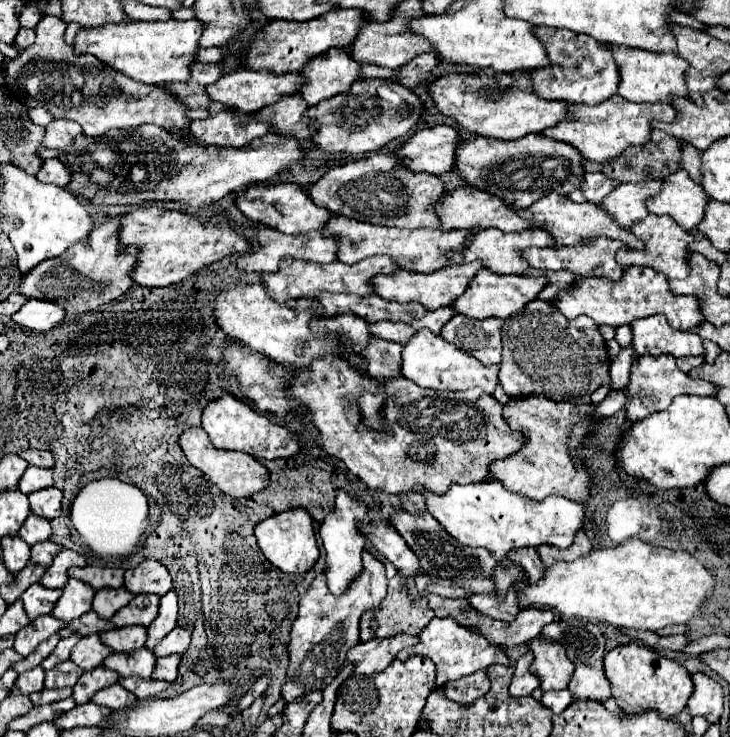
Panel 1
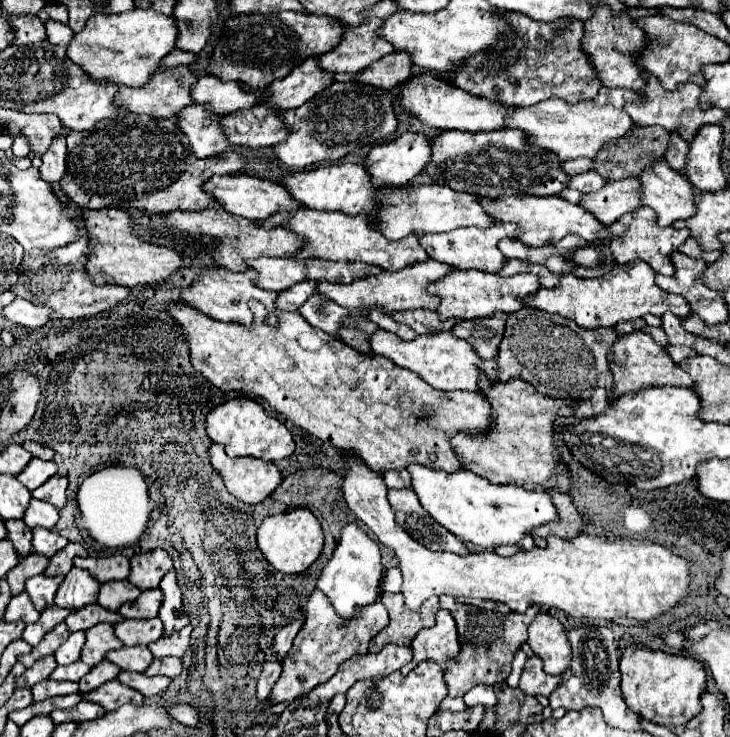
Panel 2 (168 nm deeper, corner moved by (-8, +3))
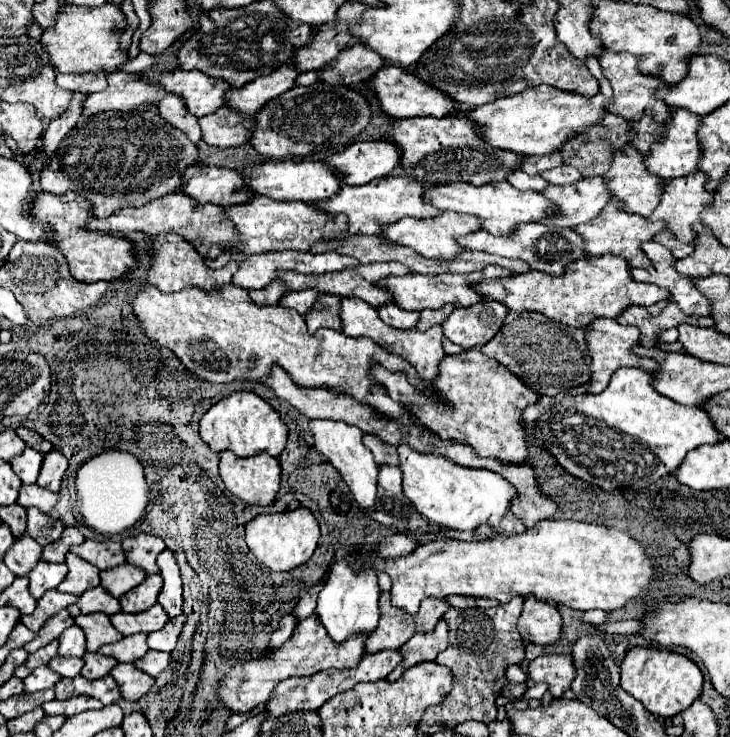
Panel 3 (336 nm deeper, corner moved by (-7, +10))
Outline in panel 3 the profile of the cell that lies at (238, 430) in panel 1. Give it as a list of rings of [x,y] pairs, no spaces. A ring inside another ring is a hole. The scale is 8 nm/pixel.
[[[236,391],[206,411],[200,419],[200,437],[216,453],[232,451],[238,457],[250,457],[266,451],[268,455],[278,457],[286,447],[288,427],[262,397],[252,391]]]

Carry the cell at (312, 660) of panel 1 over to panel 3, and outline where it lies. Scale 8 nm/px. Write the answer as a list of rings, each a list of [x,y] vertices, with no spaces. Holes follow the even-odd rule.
[[[314,613],[308,619],[300,621],[296,625],[292,637],[288,639],[288,643],[284,643],[272,655],[264,653],[260,659],[246,661],[246,663],[234,667],[232,671],[228,671],[228,675],[220,683],[220,699],[222,699],[224,707],[232,709],[234,713],[252,711],[258,705],[264,705],[270,699],[272,691],[278,687],[278,683],[284,679],[308,677],[308,675],[314,675],[318,671],[324,671],[330,667],[350,669],[352,665],[358,665],[364,655],[364,645],[366,645],[368,637],[370,637],[370,633],[354,633],[346,641],[336,643],[336,641],[332,641],[328,631],[320,623],[318,615]]]

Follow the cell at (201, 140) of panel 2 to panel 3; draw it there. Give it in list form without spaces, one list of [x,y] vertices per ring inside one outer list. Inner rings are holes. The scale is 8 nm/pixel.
[[[168,95],[168,97],[164,97],[164,101],[160,101],[158,109],[160,109],[160,115],[170,125],[176,125],[180,131],[184,131],[192,143],[198,145],[202,141],[202,131],[200,131],[198,119],[192,113],[188,113],[186,101],[182,97]]]

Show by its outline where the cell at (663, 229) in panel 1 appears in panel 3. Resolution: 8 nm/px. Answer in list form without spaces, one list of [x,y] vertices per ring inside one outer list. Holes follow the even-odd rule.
[[[614,197],[594,221],[578,225],[574,229],[576,229],[576,233],[582,233],[582,237],[584,237],[584,249],[588,249],[590,255],[618,255],[618,257],[628,259],[628,263],[632,267],[650,269],[652,261],[646,257],[646,253],[642,251],[640,243],[652,241],[652,237],[658,235],[658,233],[662,233],[666,229],[666,225],[664,225],[664,221],[656,221],[654,223],[654,221],[648,221],[648,219],[644,219],[640,215],[624,211],[622,205],[620,205],[620,201],[616,201],[616,197]]]

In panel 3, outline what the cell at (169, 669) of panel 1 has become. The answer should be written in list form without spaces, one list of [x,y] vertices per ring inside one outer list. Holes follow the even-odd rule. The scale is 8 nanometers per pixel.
[[[148,651],[142,659],[136,661],[136,667],[142,669],[144,673],[158,677],[168,665],[170,665],[170,653],[162,653],[162,651]]]

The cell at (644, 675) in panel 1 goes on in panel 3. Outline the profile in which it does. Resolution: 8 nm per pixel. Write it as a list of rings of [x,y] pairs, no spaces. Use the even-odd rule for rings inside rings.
[[[632,647],[622,665],[622,689],[636,697],[650,713],[658,717],[674,717],[680,711],[688,709],[702,693],[702,671],[690,661],[686,655],[666,649],[650,649],[650,647]]]

